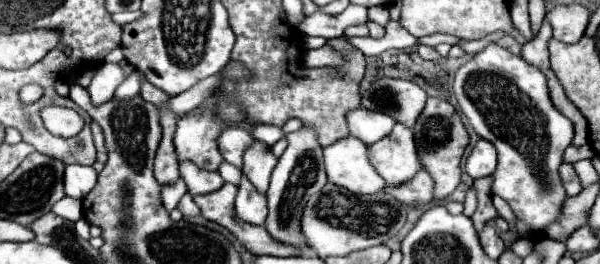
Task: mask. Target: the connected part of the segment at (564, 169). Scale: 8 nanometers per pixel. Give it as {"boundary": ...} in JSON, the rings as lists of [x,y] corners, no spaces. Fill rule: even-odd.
{"boundary":[[[562,164],[558,172],[560,172],[560,180],[562,180],[564,188],[566,188],[566,194],[576,196],[582,190],[582,186],[580,186],[580,180],[578,180],[572,164]]]}

